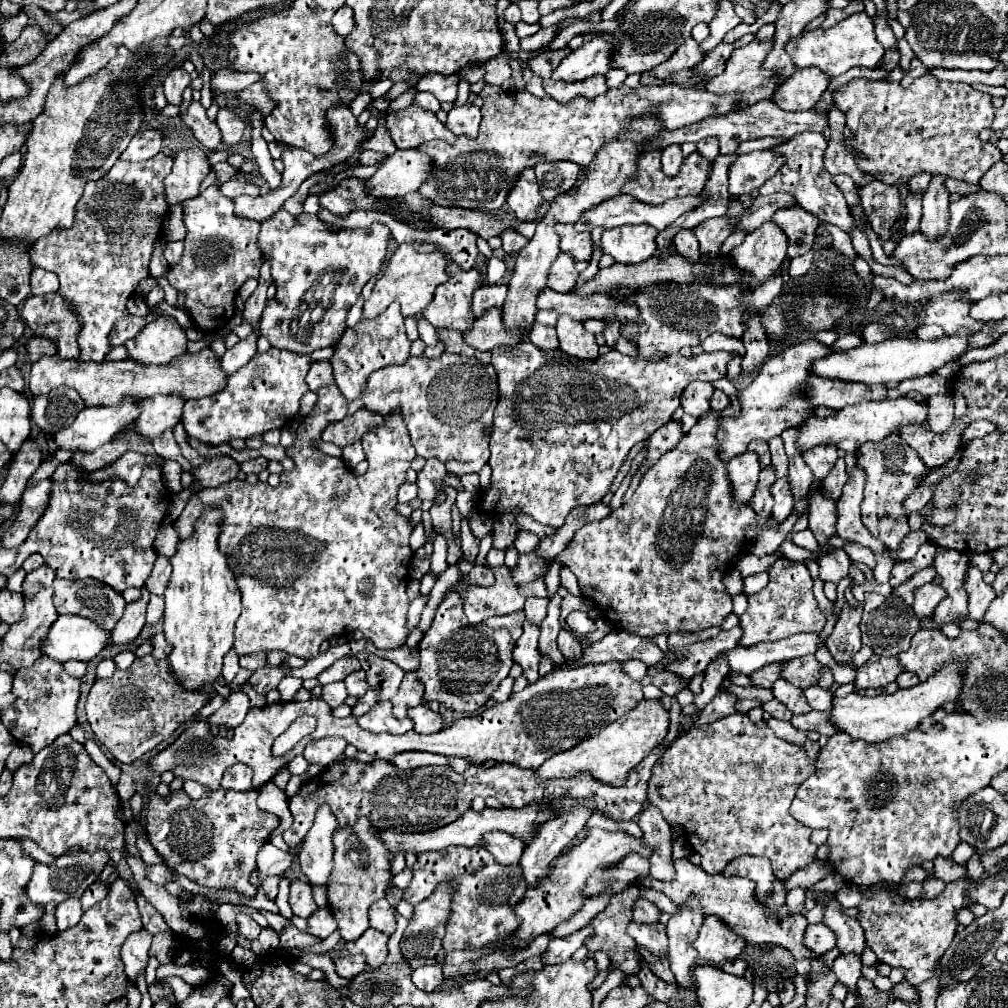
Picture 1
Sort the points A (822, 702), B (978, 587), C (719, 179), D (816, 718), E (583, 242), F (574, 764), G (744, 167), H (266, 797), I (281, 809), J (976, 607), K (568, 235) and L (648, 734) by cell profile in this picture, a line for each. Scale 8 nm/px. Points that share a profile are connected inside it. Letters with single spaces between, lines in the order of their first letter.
A
B J
C
D
E K
F L
G
H I

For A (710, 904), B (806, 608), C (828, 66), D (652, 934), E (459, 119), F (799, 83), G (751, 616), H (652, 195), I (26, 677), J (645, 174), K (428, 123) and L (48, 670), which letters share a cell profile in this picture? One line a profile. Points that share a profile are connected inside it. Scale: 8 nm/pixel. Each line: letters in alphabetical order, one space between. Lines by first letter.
A
B G
C
D
E
F
H J
I L
K

